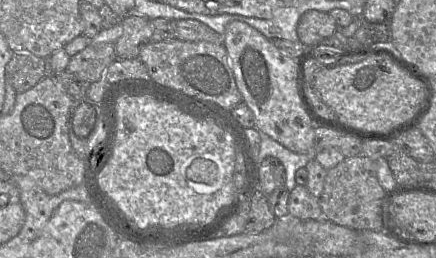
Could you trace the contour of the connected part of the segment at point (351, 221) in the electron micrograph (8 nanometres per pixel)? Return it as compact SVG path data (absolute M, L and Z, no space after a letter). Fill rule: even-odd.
M362 154L346 157L327 170L323 192L319 198L323 218L358 231L382 231L379 205L384 191L378 181L375 161Z

